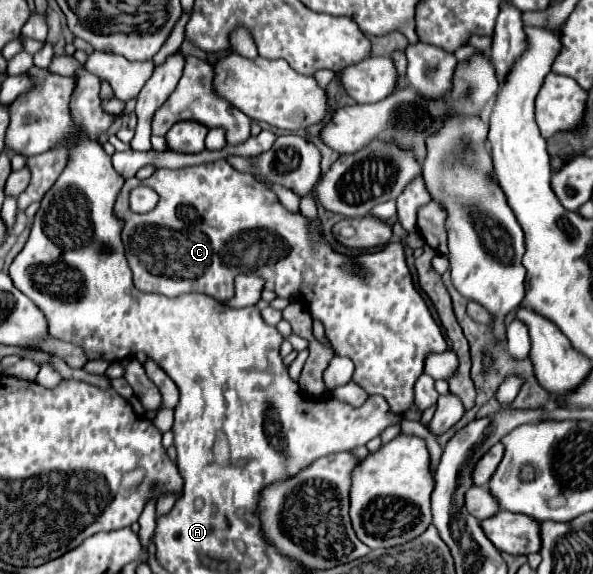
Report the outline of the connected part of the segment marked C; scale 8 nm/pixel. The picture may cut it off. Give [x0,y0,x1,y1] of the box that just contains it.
[114,161,446,415]

